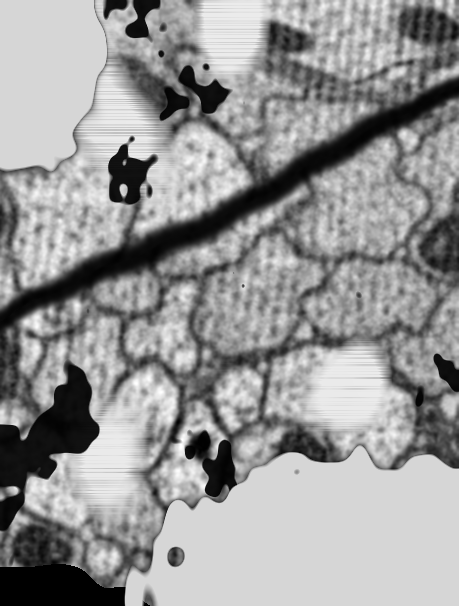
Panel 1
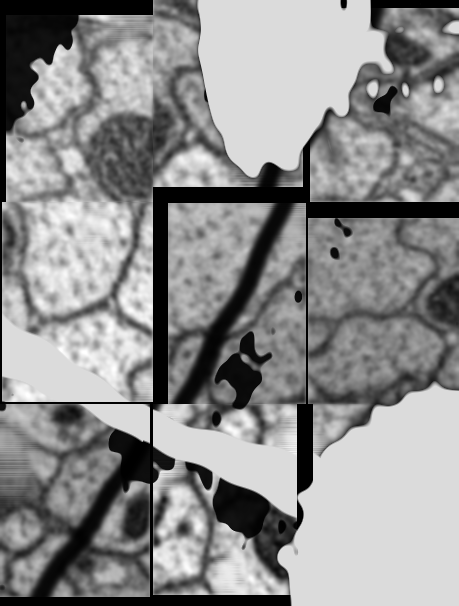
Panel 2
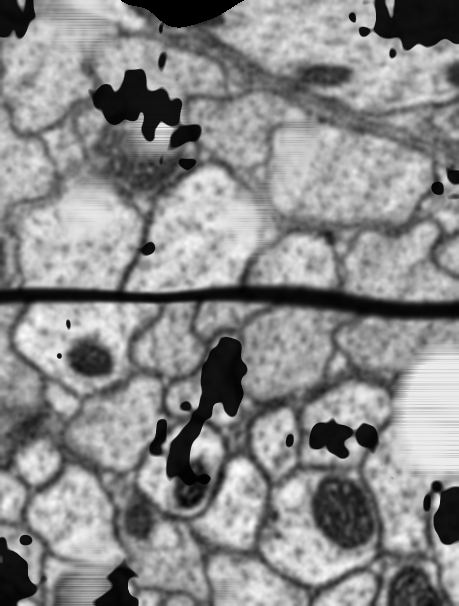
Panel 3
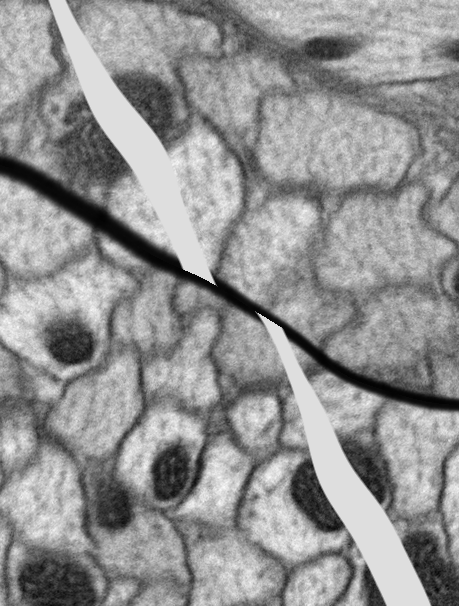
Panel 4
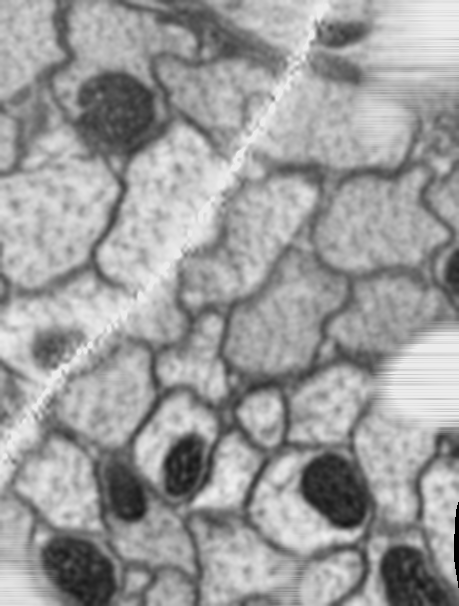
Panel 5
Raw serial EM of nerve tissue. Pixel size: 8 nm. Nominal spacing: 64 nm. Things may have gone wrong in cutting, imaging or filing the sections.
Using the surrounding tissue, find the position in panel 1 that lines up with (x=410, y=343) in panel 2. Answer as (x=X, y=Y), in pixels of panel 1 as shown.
(x=402, y=284)

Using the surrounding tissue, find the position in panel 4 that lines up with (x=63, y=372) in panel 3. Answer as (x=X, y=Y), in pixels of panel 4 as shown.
(x=47, y=363)

